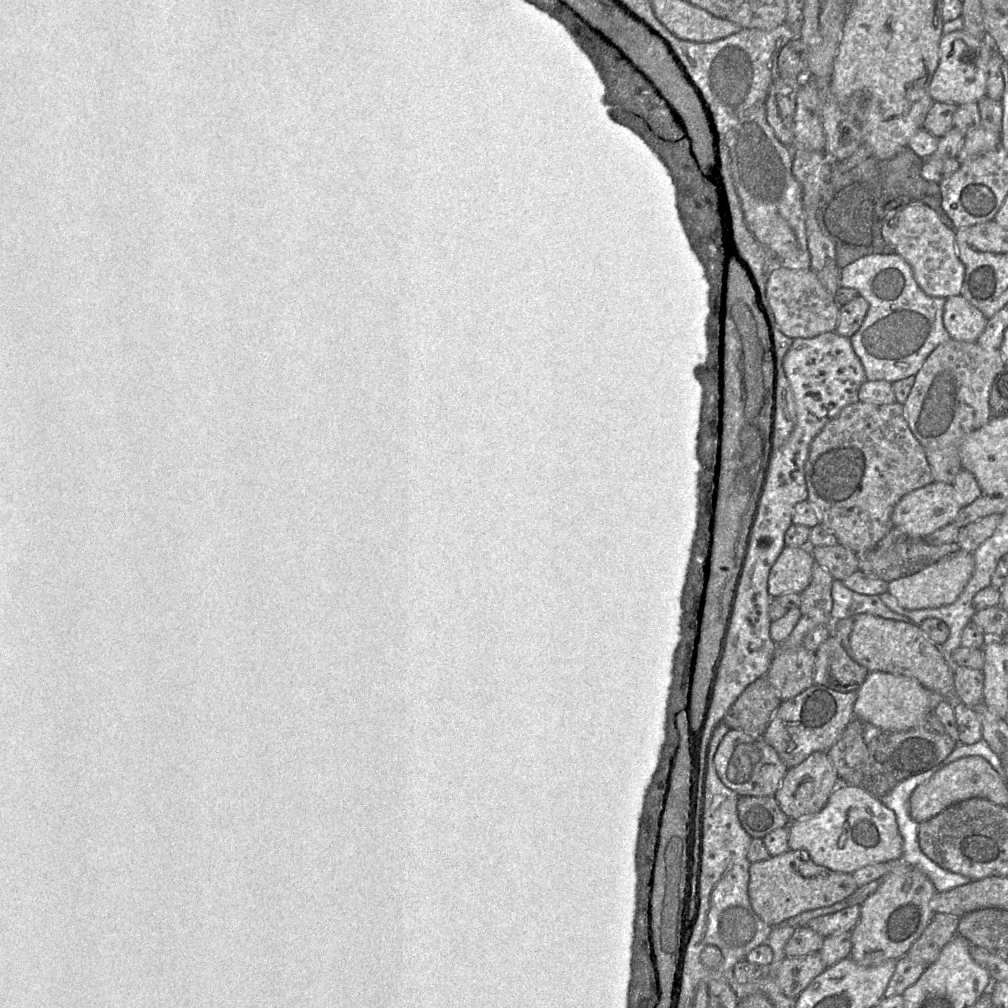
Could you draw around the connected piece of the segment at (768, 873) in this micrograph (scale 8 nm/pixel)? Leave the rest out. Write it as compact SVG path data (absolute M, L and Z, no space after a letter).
M793 851L751 863L748 895L757 915L776 927L803 912L831 906L852 894L859 886L851 873L836 872L815 864L806 851Z

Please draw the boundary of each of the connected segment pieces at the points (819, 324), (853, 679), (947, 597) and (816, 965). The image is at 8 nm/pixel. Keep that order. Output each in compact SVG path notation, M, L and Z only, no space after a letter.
M811 268L774 270L767 282L767 299L779 329L792 339L814 338L837 328L840 305Z
M831 634L815 652L814 683L838 692L857 691L869 671L854 661Z
M958 550L923 570L889 582L887 592L909 610L938 608L952 604L961 594L974 571L973 553Z
M819 952L786 957L774 969L773 979L782 993L797 998L827 968Z

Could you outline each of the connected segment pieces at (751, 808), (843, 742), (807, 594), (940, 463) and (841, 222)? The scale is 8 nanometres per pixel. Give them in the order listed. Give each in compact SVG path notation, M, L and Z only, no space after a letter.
M739 796L737 811L742 827L752 838L763 839L791 821L774 796Z
M859 719L850 722L836 743L827 751L840 780L857 770L866 759L866 743L863 737L863 723Z
M815 561L812 580L801 593L799 607L801 617L790 636L778 645L800 646L805 636L816 627L821 625L832 626L832 585L834 580L831 573Z
M951 338L931 352L915 375L915 382L903 405L905 417L925 451L935 481L952 485L962 469L961 443L990 420L990 389L1004 365L999 349L987 349L978 342Z
M903 147L889 159L870 156L850 170L841 170L832 161L832 175L820 201L817 219L822 232L834 243L840 269L867 255L896 253L883 233L883 222L887 212L898 206L928 205L944 225L953 228L942 208L939 184L922 176L924 160L911 148Z

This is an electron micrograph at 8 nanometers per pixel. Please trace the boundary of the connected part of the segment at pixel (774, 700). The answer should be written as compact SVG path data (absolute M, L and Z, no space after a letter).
M766 676L749 684L729 708L724 723L749 735L765 733L782 700Z

